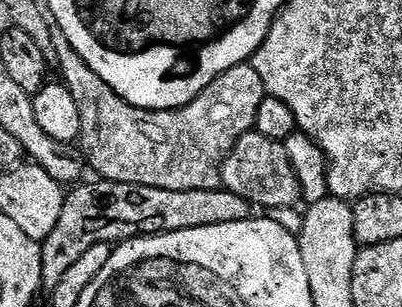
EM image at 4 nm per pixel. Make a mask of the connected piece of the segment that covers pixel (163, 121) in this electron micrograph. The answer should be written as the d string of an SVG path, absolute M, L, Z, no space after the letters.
M51 24L51 43L55 47L56 62L61 65L60 80L71 91L79 107L81 135L80 148L90 170L94 169L98 178L115 183L131 183L143 187L159 187L163 191L211 191L222 188L221 168L229 152L239 143L243 135L254 132L255 115L259 115L259 103L263 103L266 91L259 71L251 63L231 67L219 75L191 103L181 109L140 109L127 103L71 47L63 27Z

